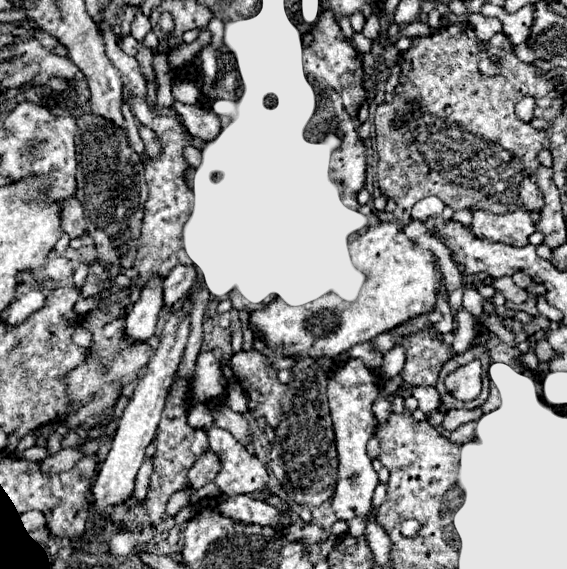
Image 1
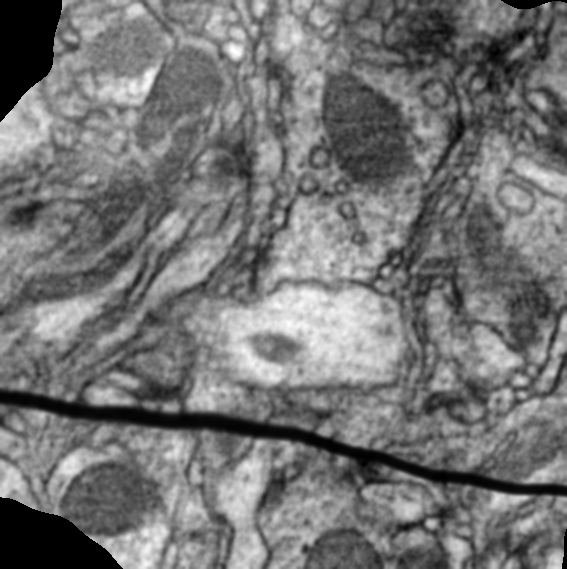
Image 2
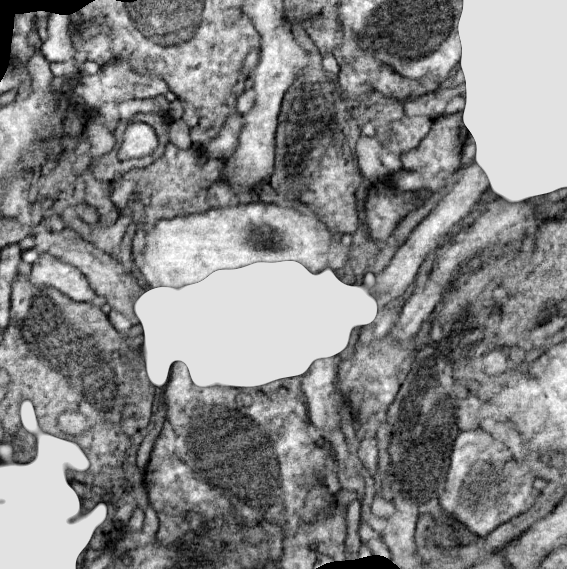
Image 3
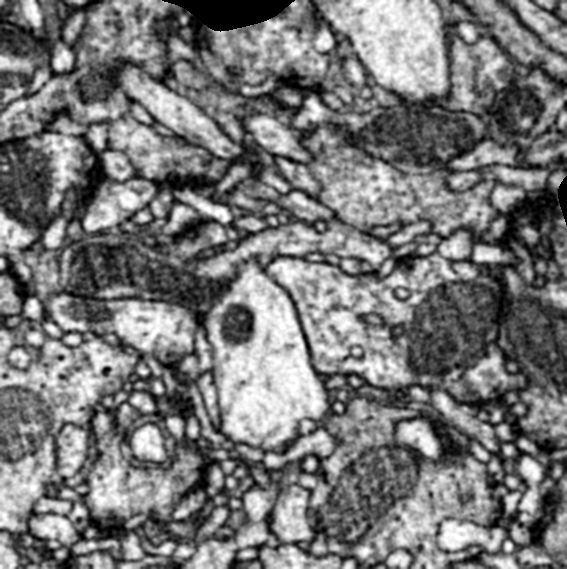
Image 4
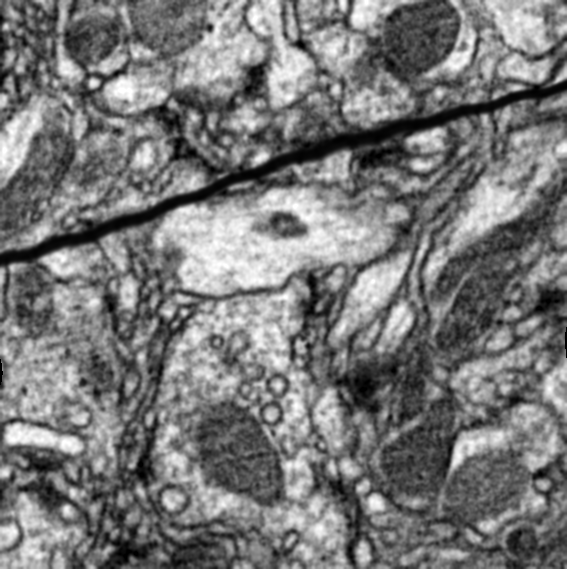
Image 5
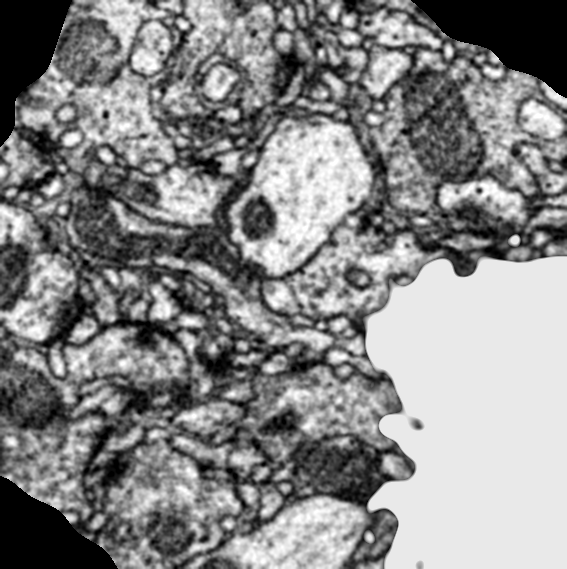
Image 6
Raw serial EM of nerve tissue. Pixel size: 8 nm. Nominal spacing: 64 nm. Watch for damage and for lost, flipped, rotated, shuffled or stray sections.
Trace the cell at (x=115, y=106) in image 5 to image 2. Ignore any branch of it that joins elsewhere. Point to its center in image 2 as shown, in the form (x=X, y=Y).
(x=397, y=504)

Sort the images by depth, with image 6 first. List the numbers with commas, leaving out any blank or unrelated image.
6, 4, 1, 3, 2, 5

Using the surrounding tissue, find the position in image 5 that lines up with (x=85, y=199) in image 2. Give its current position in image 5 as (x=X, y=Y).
(x=493, y=326)

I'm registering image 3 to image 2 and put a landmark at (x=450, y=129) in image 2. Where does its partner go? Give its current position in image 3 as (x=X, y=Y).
(x=153, y=476)

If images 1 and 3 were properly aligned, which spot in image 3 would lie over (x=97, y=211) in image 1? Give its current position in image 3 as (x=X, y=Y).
(x=441, y=408)

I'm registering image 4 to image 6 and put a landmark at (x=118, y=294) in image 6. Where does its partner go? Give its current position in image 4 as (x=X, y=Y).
(x=135, y=211)

